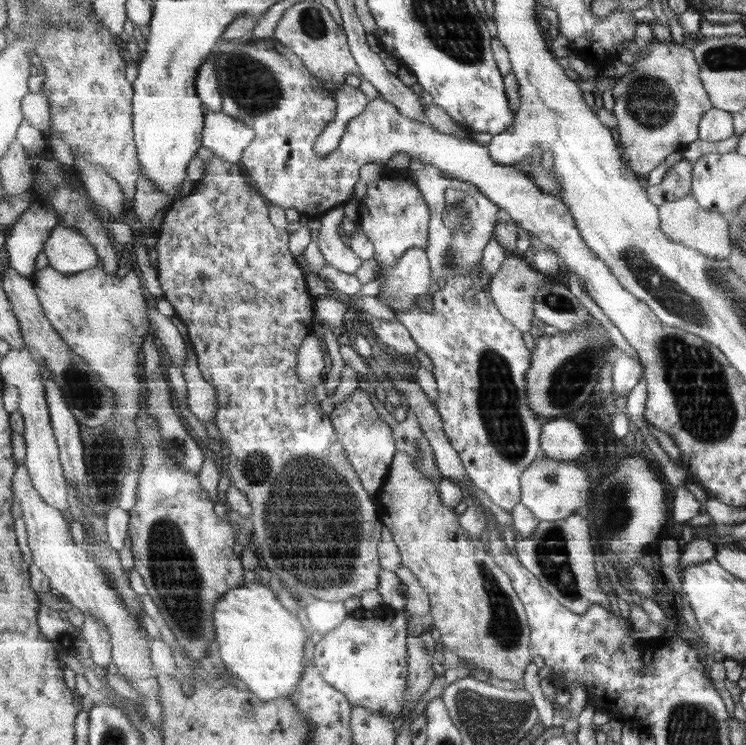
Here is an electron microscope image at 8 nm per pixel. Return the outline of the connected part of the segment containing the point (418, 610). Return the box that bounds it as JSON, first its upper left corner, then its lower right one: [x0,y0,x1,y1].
[396,564,431,616]

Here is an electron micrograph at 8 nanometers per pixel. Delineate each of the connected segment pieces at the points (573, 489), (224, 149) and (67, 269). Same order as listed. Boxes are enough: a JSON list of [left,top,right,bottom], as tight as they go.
[[520,456,589,521],[204,111,256,164],[45,226,100,275]]

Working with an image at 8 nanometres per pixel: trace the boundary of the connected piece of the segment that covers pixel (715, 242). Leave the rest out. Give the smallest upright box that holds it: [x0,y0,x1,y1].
[657,193,730,260]

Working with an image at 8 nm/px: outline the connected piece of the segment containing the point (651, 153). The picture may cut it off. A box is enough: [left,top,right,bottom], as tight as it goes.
[611,40,712,175]

